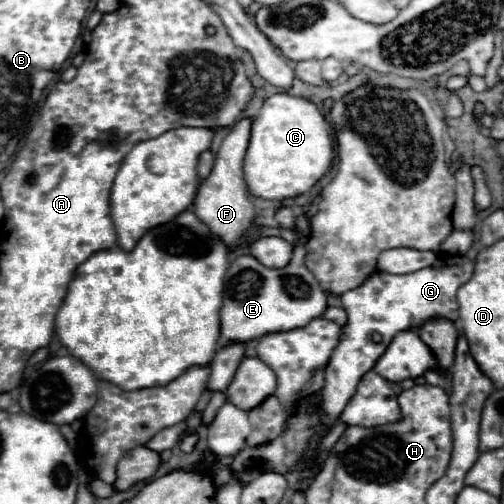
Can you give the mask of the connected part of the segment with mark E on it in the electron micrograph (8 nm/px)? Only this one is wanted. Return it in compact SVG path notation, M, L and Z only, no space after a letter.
M299 239L295 243L293 259L283 269L269 269L251 255L241 255L229 265L225 275L223 307L219 313L221 317L219 347L225 347L225 343L247 343L267 333L303 327L325 311L327 297L303 263L305 261L303 245L305 239Z

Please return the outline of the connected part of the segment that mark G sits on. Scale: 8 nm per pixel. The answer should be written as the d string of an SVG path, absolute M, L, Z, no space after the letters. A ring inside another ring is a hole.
M443 255L439 257L439 261L433 267L425 267L421 271L413 271L407 275L391 275L391 273L383 273L383 271L375 271L363 285L347 291L341 295L343 301L343 309L347 311L347 323L341 329L341 337L337 347L333 349L333 355L325 367L325 387L321 391L321 405L323 405L323 423L331 425L339 419L343 407L349 403L351 395L355 393L355 387L359 383L359 379L373 369L375 361L385 353L387 345L391 343L391 339L403 331L403 329L417 329L421 325L425 325L429 319L459 319L459 307L457 307L457 289L459 285L467 283L473 275L473 261L465 255ZM373 333L379 335L381 341L373 341Z

